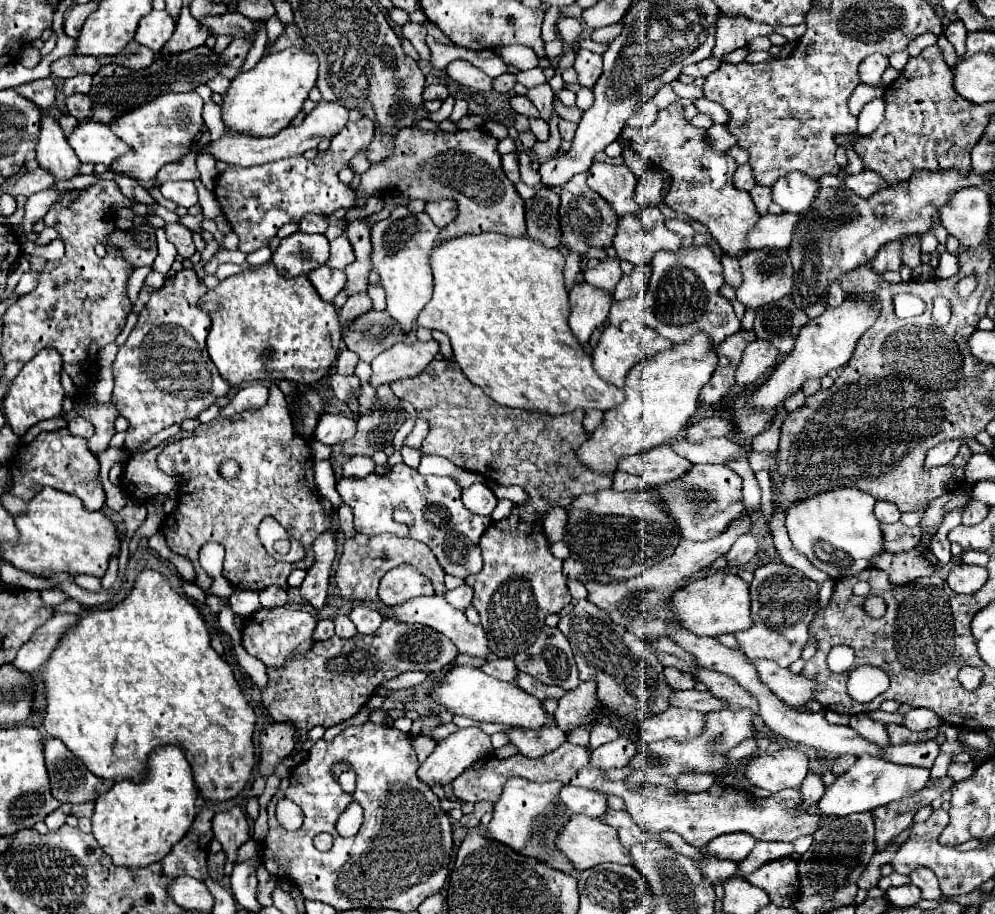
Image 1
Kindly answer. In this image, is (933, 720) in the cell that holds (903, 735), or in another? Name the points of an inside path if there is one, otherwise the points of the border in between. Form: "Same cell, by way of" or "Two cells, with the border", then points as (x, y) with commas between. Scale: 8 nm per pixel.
Two cells, with the border (904, 725), (908, 729), (910, 729), (910, 731), (913, 732), (924, 732), (934, 729)

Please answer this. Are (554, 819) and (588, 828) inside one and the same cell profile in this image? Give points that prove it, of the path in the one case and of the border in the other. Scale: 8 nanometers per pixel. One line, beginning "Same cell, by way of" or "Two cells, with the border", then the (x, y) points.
Two cells, with the border (573, 814), (573, 817), (568, 822), (565, 822), (565, 827), (558, 833), (556, 845), (558, 849), (561, 849), (570, 858), (570, 861), (575, 866)

